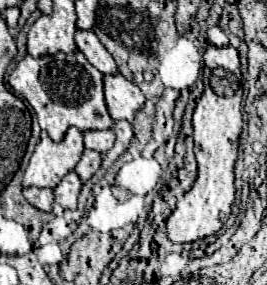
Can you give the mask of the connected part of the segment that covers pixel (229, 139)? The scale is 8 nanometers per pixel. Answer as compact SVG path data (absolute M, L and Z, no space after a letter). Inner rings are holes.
M209 46L205 50L203 60L205 60L203 84L205 84L205 74L209 74L211 88L205 88L205 92L203 92L205 98L201 100L201 104L197 104L197 108L193 112L193 130L195 130L193 138L195 138L195 156L197 156L197 164L199 164L199 174L197 174L193 188L183 196L183 200L179 200L175 212L167 220L167 238L175 244L195 242L195 240L213 236L227 222L233 202L235 202L233 168L237 162L239 136L243 130L243 118L241 118L241 110L239 110L241 96L243 96L241 62L239 62L239 54L233 46L227 46L227 48Z

